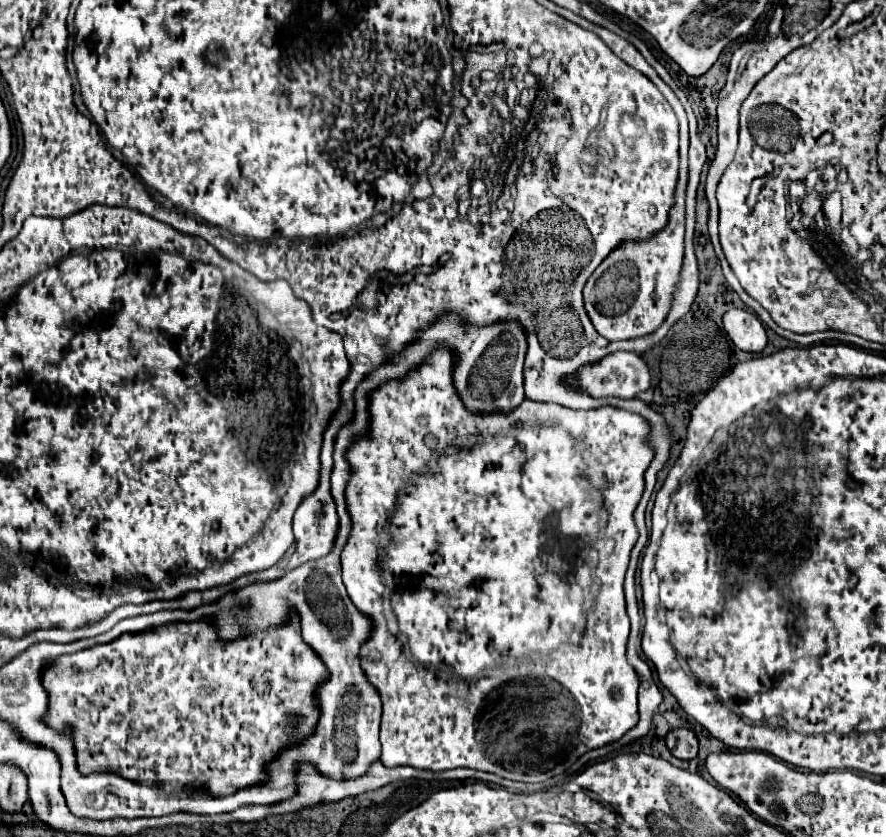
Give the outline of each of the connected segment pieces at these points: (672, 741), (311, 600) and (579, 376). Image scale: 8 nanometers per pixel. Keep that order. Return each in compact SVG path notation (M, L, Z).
M671 729L665 737L669 751L677 759L693 759L697 755L697 737L691 729Z
M337 537L333 551L319 561L307 561L303 567L293 569L291 573L287 573L285 577L281 577L277 581L253 583L253 585L247 585L243 589L223 595L213 605L203 605L193 611L187 611L189 613L187 619L191 619L191 621L203 619L203 617L213 619L215 629L217 629L217 639L223 643L231 643L231 641L239 639L239 635L251 635L251 631L267 631L267 627L279 627L279 623L287 623L287 615L291 615L291 611L295 611L299 615L303 641L309 647L313 647L313 651L319 655L319 659L323 659L323 665L329 671L327 683L323 683L323 687L319 687L319 695L315 695L315 699L319 699L319 723L315 725L315 735L309 735L307 743L303 743L303 747L279 749L275 753L275 757L265 765L267 781L263 781L263 787L243 787L231 795L219 795L219 797L211 795L209 791L203 791L201 787L191 787L191 789L181 787L177 791L173 791L175 803L191 803L191 807L195 807L195 811L189 811L189 813L213 815L213 813L223 813L223 811L235 811L241 805L251 805L251 803L269 805L269 803L277 803L281 799L293 797L295 795L293 771L295 771L297 763L301 763L301 761L313 763L321 773L325 773L333 779L347 779L347 777L359 777L359 775L367 773L367 767L375 759L379 759L379 755L381 755L381 745L379 745L381 699L379 699L379 693L375 691L375 687L365 677L365 671L361 671L361 657L359 657L361 645L371 637L373 623L355 605L351 605L347 589L343 587L343 579L339 575L339 555L345 545L347 545L347 537L341 537L341 539Z
M615 351L615 353L599 359L599 363L589 363L589 365L579 367L579 371L575 371L573 375L567 375L563 383L569 387L579 387L595 399L603 399L603 397L631 399L637 393L649 389L649 381L651 381L649 369L639 355L631 355L629 351Z

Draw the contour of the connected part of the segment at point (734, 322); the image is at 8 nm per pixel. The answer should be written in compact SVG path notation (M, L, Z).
M729 309L723 315L723 327L731 341L749 353L759 353L767 345L767 335L761 321L745 309Z

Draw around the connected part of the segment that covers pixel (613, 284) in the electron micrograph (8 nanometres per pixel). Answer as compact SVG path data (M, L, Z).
M679 115L679 183L675 187L675 207L667 219L667 227L647 243L627 241L621 243L611 255L595 269L583 289L587 315L593 321L595 329L605 339L633 339L647 333L653 333L669 313L671 293L679 279L681 259L683 259L683 233L685 233L685 185L687 185L687 117Z

